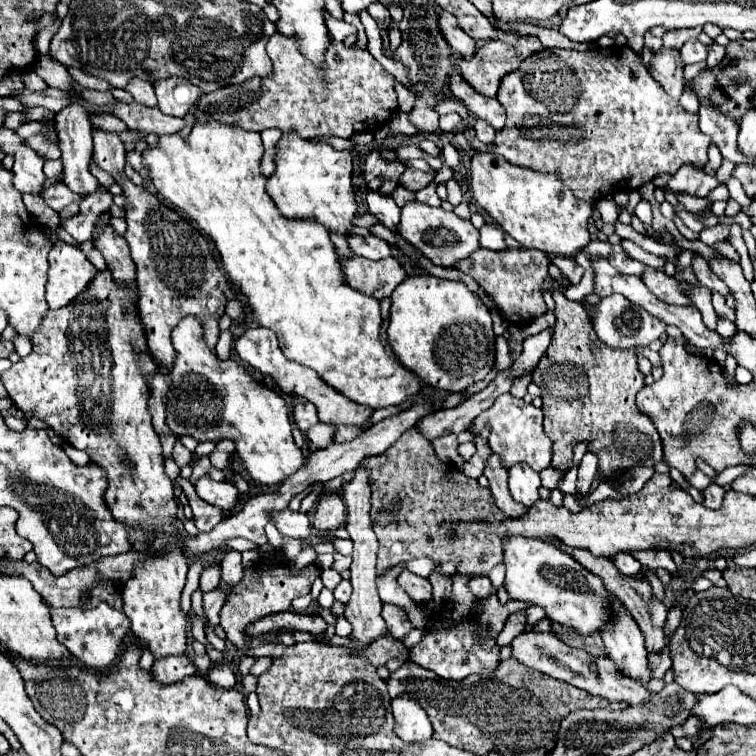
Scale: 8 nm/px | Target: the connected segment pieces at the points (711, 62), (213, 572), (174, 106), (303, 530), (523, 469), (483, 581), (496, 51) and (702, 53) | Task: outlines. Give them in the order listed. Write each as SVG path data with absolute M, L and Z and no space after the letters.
M719 44L709 46L709 58L707 58L707 66L709 66L709 68L719 66L719 64L721 64L721 60L723 60L723 56L725 56L725 48L723 48L723 46L719 46Z
M209 566L203 570L201 574L201 584L199 584L199 590L205 594L205 592L211 592L213 586L217 586L221 580L221 570L219 566Z
M171 76L171 78L163 78L153 82L157 100L159 100L159 110L163 114L169 116L185 116L187 110L195 104L195 100L199 98L201 90L197 90L195 84L191 84L189 80Z
M285 508L285 510L273 512L271 520L275 528L289 538L301 538L301 540L309 538L309 518L303 512L293 512Z
M513 466L509 468L509 490L513 500L523 506L533 506L539 500L541 476L529 466Z
M476 576L469 582L469 588L473 595L478 599L486 599L492 595L496 595L497 589L492 586L487 576Z
M523 36L517 46L489 40L477 48L473 58L459 58L457 68L479 94L495 96L501 78L509 72L515 72L525 58L541 50L543 44L533 36Z
M689 40L685 42L685 46L681 48L681 60L685 64L695 64L695 62L703 62L707 58L707 46L701 44L699 40Z

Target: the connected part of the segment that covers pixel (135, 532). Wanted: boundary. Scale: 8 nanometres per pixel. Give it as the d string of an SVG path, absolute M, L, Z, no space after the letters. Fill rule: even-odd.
M109 270L97 272L93 286L89 286L77 302L65 306L65 310L49 310L45 314L39 330L31 338L33 352L3 372L1 382L17 408L23 412L31 410L37 418L45 420L55 434L77 450L85 450L91 462L107 472L105 504L117 522L131 526L133 550L145 552L153 548L151 542L157 538L157 532L165 536L177 536L179 532L175 528L177 502L173 496L173 482L165 474L161 442L147 410L147 378L155 374L157 366L148 352L145 330L133 304L133 298L111 282ZM125 304L129 304L127 314L123 314Z

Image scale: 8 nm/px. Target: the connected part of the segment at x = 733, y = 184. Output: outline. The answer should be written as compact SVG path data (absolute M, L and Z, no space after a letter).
M731 177L725 185L729 190L730 197L739 204L750 205L752 203L752 199L745 194L739 180Z

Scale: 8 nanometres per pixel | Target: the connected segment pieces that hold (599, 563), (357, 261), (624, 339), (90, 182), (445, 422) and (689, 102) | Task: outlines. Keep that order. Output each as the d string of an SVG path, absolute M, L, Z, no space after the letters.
M549 538L547 542L551 542L555 548L559 548L561 552L565 552L565 554L569 554L573 560L577 560L585 570L589 570L591 574L595 574L595 576L599 576L603 582L605 582L605 586L613 592L613 594L617 594L617 598L623 602L623 606L633 614L633 618L635 618L635 622L637 622L637 626L641 628L641 632L645 634L645 650L647 650L647 654L659 654L663 648L665 648L665 638L663 638L663 624L665 624L665 618L667 618L667 608L665 608L665 604L661 604L661 602L657 602L657 598L655 596L651 596L651 584L647 582L647 580L635 580L635 578L631 578L631 576L625 576L625 574L621 574L607 558L603 558L603 556L593 556L589 550L585 550L585 548L573 548L573 546L567 546L567 544L563 544L561 540L557 540L557 538Z
M363 256L343 258L341 272L351 288L365 292L377 300L391 296L391 292L407 278L401 264L391 256L377 262Z
M611 294L607 298L601 298L599 304L593 310L591 316L593 330L597 336L613 348L633 348L633 346L649 346L651 342L659 340L665 332L665 322L651 316L647 310L641 310L641 306L633 306L627 298L621 298L621 294Z
M77 100L63 108L61 112L57 112L55 116L55 130L59 136L59 148L61 148L61 160L63 160L63 180L69 186L71 192L79 194L79 196L89 196L93 192L97 192L99 182L95 180L95 176L89 172L89 160L93 154L93 140L91 140L91 122L89 122L89 112L77 104Z
M505 370L497 374L497 378L485 390L467 398L461 406L449 408L449 410L437 410L437 414L429 414L429 418L423 418L421 422L417 422L415 428L427 440L435 440L445 434L459 434L467 430L471 422L495 402L497 396L509 392L511 384L513 384L513 378L509 378L509 370Z
M685 86L679 102L681 102L681 106L683 106L687 112L697 114L697 110L699 110L699 98L697 98L697 94L695 94L693 90L689 90L689 86Z

